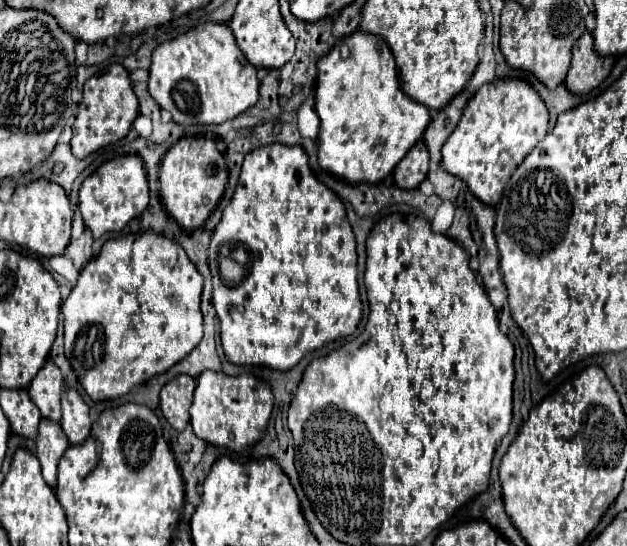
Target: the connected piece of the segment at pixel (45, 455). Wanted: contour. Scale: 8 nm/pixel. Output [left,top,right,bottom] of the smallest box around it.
[36,420,70,488]

